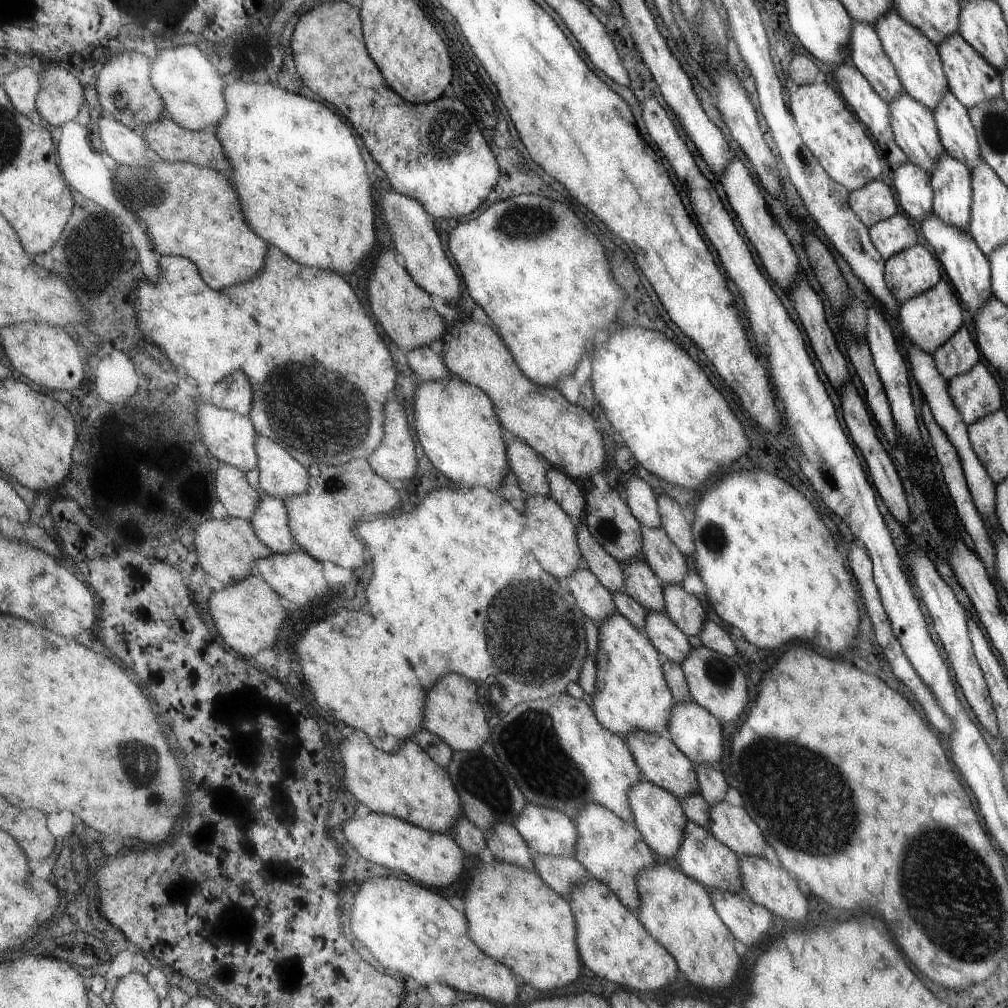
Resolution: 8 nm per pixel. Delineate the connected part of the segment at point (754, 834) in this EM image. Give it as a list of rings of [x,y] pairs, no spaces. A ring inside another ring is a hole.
[[[719,801],[708,808],[706,828],[721,844],[729,847],[738,857],[763,857],[766,840],[759,827],[741,806]]]

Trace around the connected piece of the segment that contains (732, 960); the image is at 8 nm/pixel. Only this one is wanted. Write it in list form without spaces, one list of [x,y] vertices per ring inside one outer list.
[[[667,863],[639,871],[635,884],[641,896],[636,913],[638,920],[675,960],[679,960],[679,972],[687,974],[685,978],[699,988],[717,990],[729,986],[739,964],[737,952],[733,950],[734,933],[727,930],[713,907],[709,891],[699,881]]]

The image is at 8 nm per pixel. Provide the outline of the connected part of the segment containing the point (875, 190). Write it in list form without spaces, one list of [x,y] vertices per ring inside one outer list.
[[[870,180],[866,186],[849,192],[849,205],[867,228],[897,212],[891,190],[879,180]]]

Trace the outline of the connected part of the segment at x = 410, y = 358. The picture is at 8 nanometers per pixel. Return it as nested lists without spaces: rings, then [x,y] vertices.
[[[429,346],[417,347],[404,352],[407,366],[417,376],[417,382],[427,382],[429,379],[439,380],[451,374],[438,352]]]

